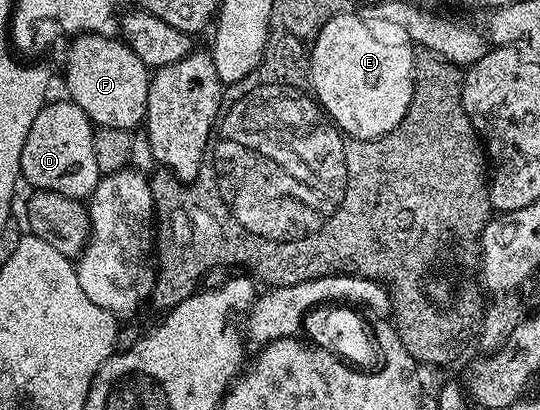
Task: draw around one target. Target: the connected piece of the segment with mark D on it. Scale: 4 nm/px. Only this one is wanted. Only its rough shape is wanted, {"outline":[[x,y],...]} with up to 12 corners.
{"outline":[[74,102],[32,120],[21,181],[89,199],[95,129]]}

